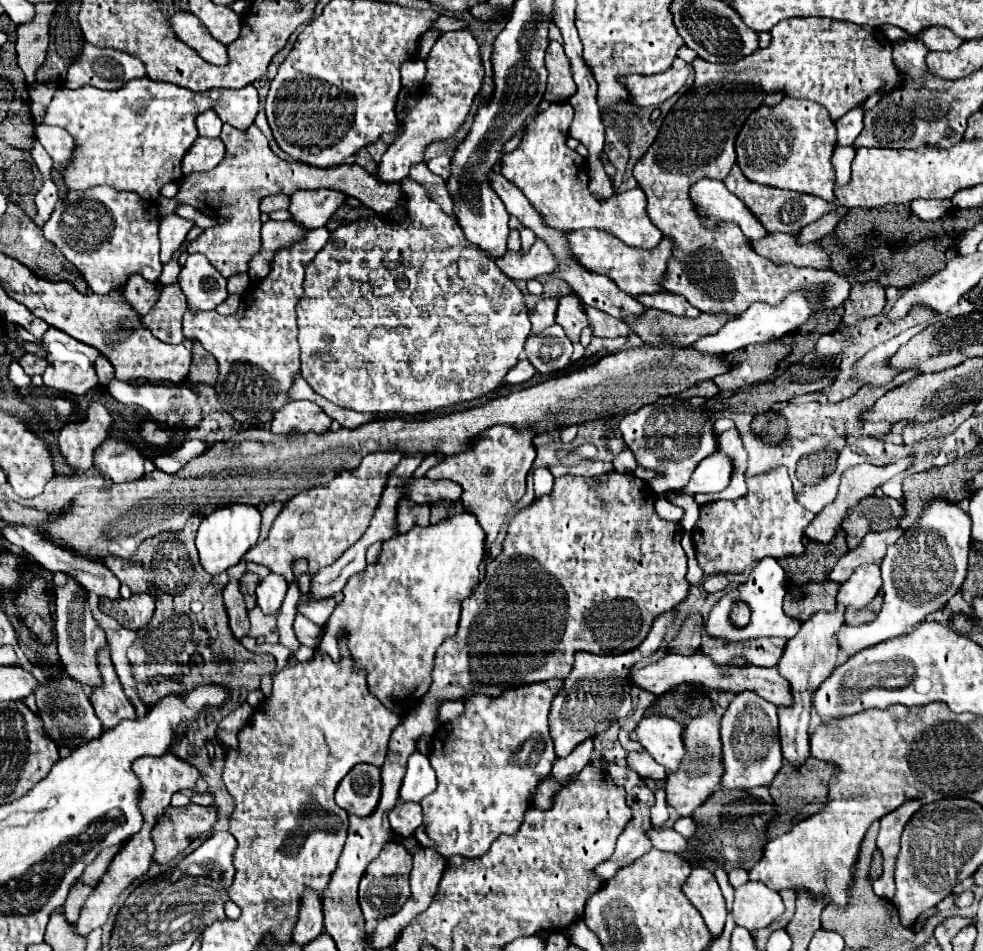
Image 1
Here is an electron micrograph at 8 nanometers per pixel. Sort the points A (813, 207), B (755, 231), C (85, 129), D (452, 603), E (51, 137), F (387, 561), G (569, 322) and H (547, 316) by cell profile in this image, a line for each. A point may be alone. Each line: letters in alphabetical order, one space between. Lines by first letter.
A
B
C
D F
E
G
H

